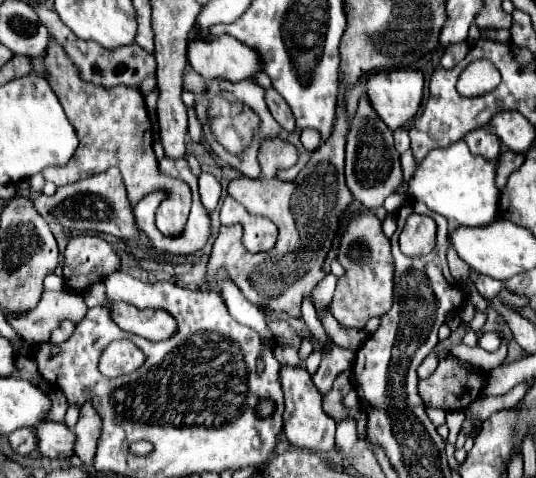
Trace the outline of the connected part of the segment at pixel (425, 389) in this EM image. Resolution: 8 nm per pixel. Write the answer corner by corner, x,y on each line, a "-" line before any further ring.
447,355
439,361
439,367
427,379
419,379
419,393
429,407
459,410
457,401
475,401
485,387
485,377
479,371
469,369
469,363

